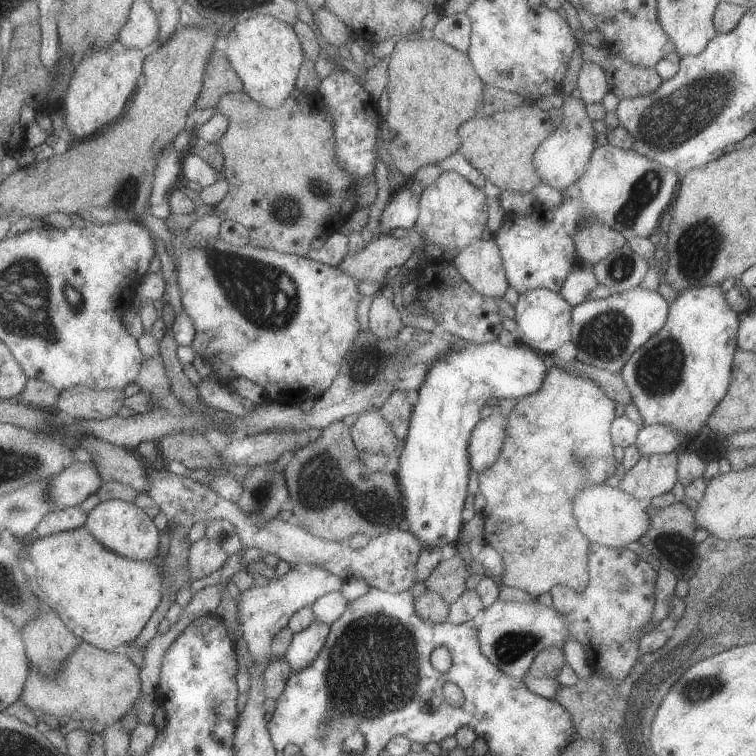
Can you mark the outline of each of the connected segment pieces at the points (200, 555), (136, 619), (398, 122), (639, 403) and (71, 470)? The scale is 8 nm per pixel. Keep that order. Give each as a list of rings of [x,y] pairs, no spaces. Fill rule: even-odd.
[[[205,536],[192,544],[189,569],[194,580],[205,578],[225,566],[230,555],[219,542]]]
[[[86,526],[49,537],[36,537],[35,542],[32,544],[31,548],[29,548],[28,553],[25,556],[30,558],[36,566],[37,572],[34,580],[39,584],[39,590],[44,594],[47,602],[49,602],[49,606],[51,606],[53,610],[57,610],[57,614],[61,616],[61,620],[65,622],[65,625],[69,630],[85,643],[91,644],[92,646],[105,651],[119,652],[122,651],[125,644],[129,644],[129,642],[135,643],[139,639],[141,632],[145,629],[145,626],[148,626],[149,620],[153,618],[164,600],[165,574],[163,574],[161,565],[157,561],[139,561],[120,556],[118,553],[107,549],[103,544],[101,544],[101,542],[98,542]]]
[[[415,36],[412,40],[403,38],[395,44],[389,58],[389,85],[387,86],[389,106],[386,116],[383,118],[387,149],[392,160],[392,166],[396,168],[401,175],[411,176],[419,167],[444,160],[459,149],[460,141],[456,134],[458,127],[463,122],[471,119],[474,116],[474,113],[481,108],[483,84],[477,77],[477,74],[465,53],[452,48],[450,45],[443,43],[440,39],[435,39],[434,37],[429,40],[424,40],[421,37],[417,39]]]
[[[720,284],[700,285],[677,291],[677,296],[668,305],[664,326],[645,340],[619,370],[629,390],[633,405],[637,407],[644,425],[666,425],[676,429],[686,440],[697,435],[712,414],[715,406],[725,395],[731,379],[732,357],[738,349],[738,314],[725,302]]]
[[[91,460],[75,461],[52,478],[48,495],[57,509],[75,507],[85,502],[88,496],[97,494],[104,484],[100,471]]]

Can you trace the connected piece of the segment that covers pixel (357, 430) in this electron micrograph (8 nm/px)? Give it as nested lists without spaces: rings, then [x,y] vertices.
[[[379,410],[368,411],[358,416],[352,427],[352,436],[359,449],[366,449],[373,453],[391,453],[393,442],[396,442],[389,422],[380,414]]]

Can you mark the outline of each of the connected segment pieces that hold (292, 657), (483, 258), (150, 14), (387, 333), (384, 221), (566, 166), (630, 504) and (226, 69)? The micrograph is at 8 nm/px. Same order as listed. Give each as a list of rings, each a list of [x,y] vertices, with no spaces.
[[[316,620],[309,629],[296,634],[285,656],[294,671],[304,670],[318,658],[328,642],[331,630],[331,625]]]
[[[474,239],[460,250],[459,254],[451,259],[451,264],[458,270],[463,281],[474,291],[482,296],[497,300],[503,296],[505,289],[509,287],[505,281],[502,259],[497,244],[490,240]]]
[[[135,2],[127,24],[121,30],[119,42],[125,47],[150,51],[160,36],[160,22],[150,2]]]
[[[379,292],[375,295],[369,312],[370,330],[381,339],[396,336],[402,328],[396,302],[389,301]]]
[[[407,188],[397,189],[390,193],[385,210],[381,213],[379,236],[389,236],[387,233],[391,229],[402,228],[407,229],[416,224],[420,211],[419,196],[416,196],[407,190]]]
[[[569,94],[564,96],[564,104],[560,108],[561,122],[536,147],[532,155],[532,164],[541,181],[559,192],[583,175],[589,163],[591,152],[596,148],[596,132],[593,131],[592,121],[585,113],[584,103]]]
[[[600,483],[581,488],[571,501],[571,511],[581,534],[595,544],[619,549],[632,541],[642,541],[648,533],[649,522],[643,510],[644,503],[635,501],[629,494]]]
[[[215,50],[204,75],[204,88],[197,98],[197,109],[217,107],[224,95],[244,91],[241,76],[233,69],[225,51]]]

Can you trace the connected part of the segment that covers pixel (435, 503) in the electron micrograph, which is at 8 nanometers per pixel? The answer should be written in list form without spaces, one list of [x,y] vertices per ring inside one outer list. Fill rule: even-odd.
[[[497,341],[491,343],[469,343],[464,348],[451,345],[450,352],[436,359],[429,368],[423,385],[417,391],[417,403],[412,408],[410,424],[404,439],[403,450],[399,456],[399,470],[395,478],[401,490],[404,504],[404,529],[419,543],[421,548],[439,548],[456,544],[466,520],[463,503],[466,498],[469,464],[467,442],[471,430],[480,420],[479,410],[489,404],[491,398],[516,399],[531,396],[542,384],[547,370],[547,359],[520,343],[514,346],[501,346]]]

